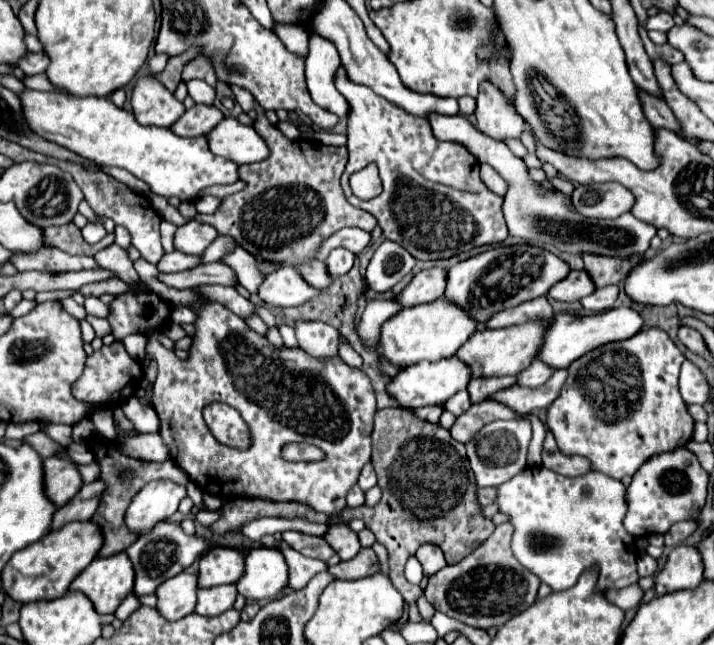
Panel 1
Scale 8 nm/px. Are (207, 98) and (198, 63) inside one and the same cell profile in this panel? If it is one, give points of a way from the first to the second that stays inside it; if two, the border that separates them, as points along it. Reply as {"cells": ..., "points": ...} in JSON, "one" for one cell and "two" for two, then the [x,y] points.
{"cells":"two","points":[[186,83],[189,80],[199,79],[207,82],[209,86],[212,86],[215,89]]}

